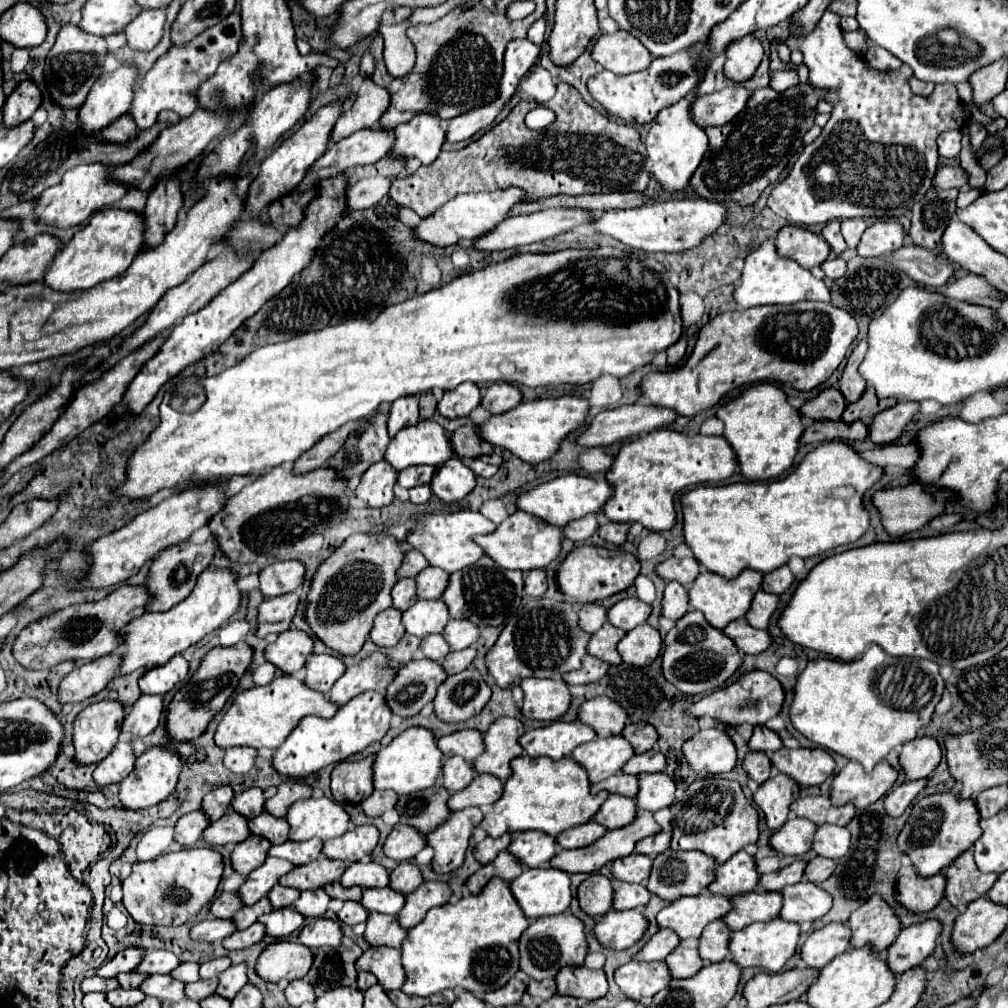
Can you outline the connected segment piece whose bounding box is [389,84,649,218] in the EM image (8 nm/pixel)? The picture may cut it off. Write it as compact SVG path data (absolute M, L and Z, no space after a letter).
M559 84L557 94L547 102L547 108L555 112L553 126L547 126L543 130L531 130L525 126L525 114L533 108L537 108L537 102L521 100L509 116L499 122L495 128L485 132L479 140L471 142L459 152L451 152L445 160L445 172L447 174L429 174L429 166L421 166L417 172L413 172L405 180L393 180L389 196L393 206L407 206L415 210L419 216L429 216L441 204L447 204L457 194L469 194L469 192L491 192L497 188L511 188L519 186L527 190L531 200L553 196L553 194L595 194L595 192L629 192L629 190L645 190L649 182L649 172L645 170L645 156L639 152L639 132L635 126L613 122L605 116L601 116L595 108L583 102L577 88L569 84Z

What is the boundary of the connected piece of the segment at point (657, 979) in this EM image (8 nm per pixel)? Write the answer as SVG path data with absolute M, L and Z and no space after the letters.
M631 960L615 970L615 982L621 992L631 1000L649 1000L661 988L669 988L669 966L661 962Z

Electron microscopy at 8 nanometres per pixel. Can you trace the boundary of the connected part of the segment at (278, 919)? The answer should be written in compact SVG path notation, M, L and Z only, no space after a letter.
M289 906L289 908L271 910L269 914L261 916L259 922L267 926L267 934L269 934L269 936L281 938L281 936L289 936L289 934L293 934L297 928L301 928L303 922L305 922L305 916L301 916L295 908Z

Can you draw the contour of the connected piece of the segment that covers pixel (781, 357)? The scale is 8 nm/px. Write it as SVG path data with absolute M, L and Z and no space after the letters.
M797 302L791 306L757 306L749 310L723 312L701 328L695 350L683 366L663 374L647 374L641 382L641 392L649 404L673 408L679 416L693 416L703 408L715 406L729 392L751 384L779 380L783 384L791 384L795 390L813 390L827 382L837 370L857 334L859 328L855 318L849 312L825 302Z

